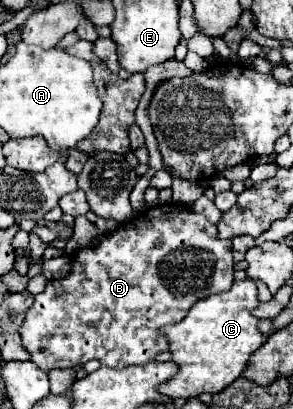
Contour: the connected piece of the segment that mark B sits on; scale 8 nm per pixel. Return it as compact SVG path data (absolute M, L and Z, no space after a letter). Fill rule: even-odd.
M162 204L134 216L130 222L104 234L94 246L80 248L72 256L72 268L64 278L50 280L34 304L26 310L20 338L30 360L44 372L54 368L74 368L92 358L110 368L152 362L168 350L168 340L160 328L180 322L192 304L212 294L230 290L234 282L232 240L218 238L218 230L202 214L176 204Z

